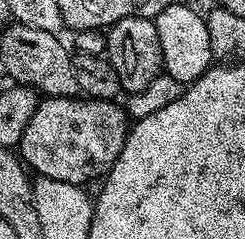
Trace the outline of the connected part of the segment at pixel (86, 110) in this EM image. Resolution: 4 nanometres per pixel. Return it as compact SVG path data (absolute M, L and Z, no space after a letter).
M78 95L43 96L32 119L28 119L28 127L24 127L22 132L21 160L38 177L59 180L61 183L86 187L89 181L97 182L105 178L116 163L128 132L128 114L118 103L114 99L83 99Z

